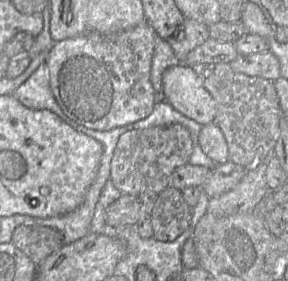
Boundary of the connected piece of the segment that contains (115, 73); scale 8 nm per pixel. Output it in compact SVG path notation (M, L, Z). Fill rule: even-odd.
M144 20L134 28L114 34L90 32L55 42L49 49L46 64L52 93L64 113L77 124L98 131L111 130L148 117L155 104L151 83L155 40L154 28Z

